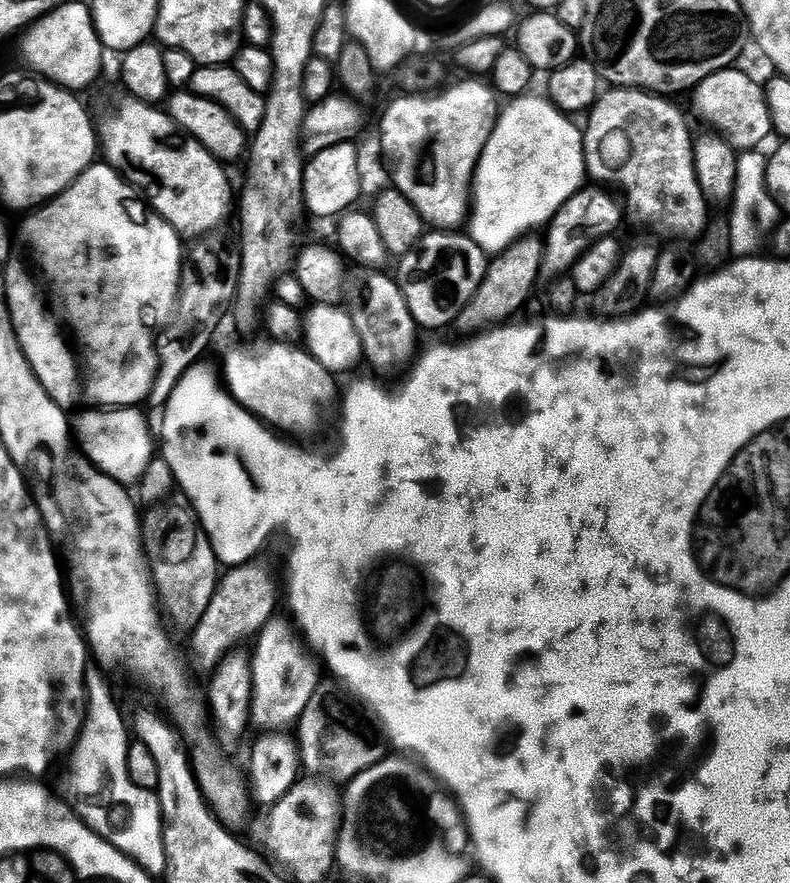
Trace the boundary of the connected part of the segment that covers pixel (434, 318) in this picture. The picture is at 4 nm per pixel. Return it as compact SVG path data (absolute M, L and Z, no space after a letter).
M460 230L429 231L418 245L420 257L412 273L400 284L406 306L410 308L410 314L414 314L414 322L421 329L455 325L488 276L489 253L484 252L471 235L464 233L463 236L462 233Z

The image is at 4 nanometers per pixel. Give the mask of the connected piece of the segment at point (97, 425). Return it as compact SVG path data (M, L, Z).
M139 407L130 408L108 408L107 410L84 410L80 417L74 420L74 440L79 451L87 456L93 468L100 469L110 478L125 486L139 485L148 472L148 465L154 459L152 444L154 448L154 432L148 429L148 420L140 413Z

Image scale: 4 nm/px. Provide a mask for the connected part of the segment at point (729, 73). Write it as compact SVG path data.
M729 66L723 72L715 72L704 77L704 82L695 85L691 93L692 104L696 107L697 114L712 127L709 129L717 130L733 148L755 150L754 148L758 147L767 136L773 135L768 97L761 85L759 88L746 73L735 72L736 70L735 67Z

